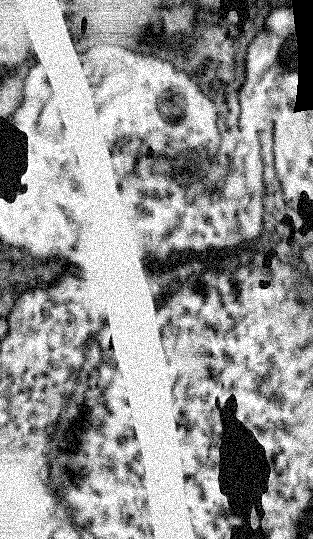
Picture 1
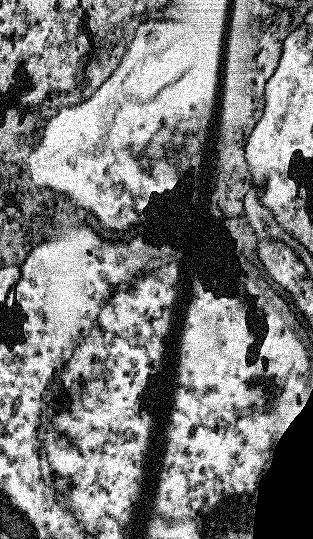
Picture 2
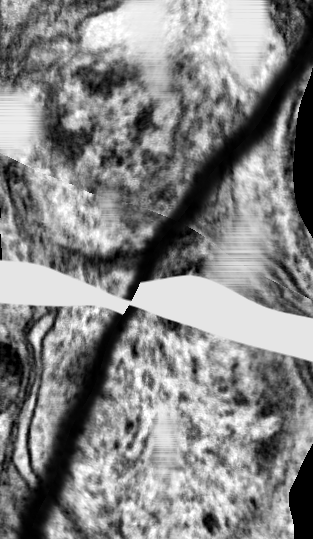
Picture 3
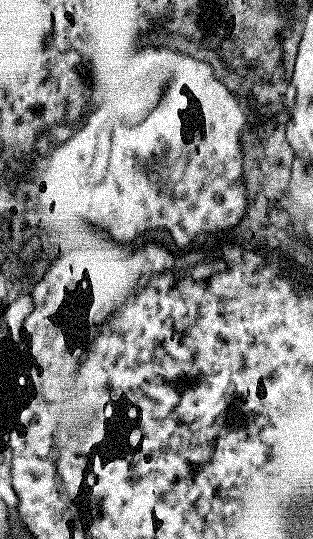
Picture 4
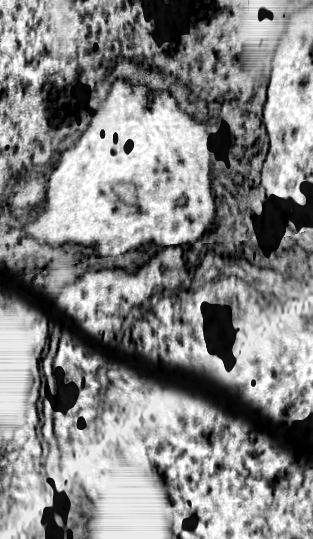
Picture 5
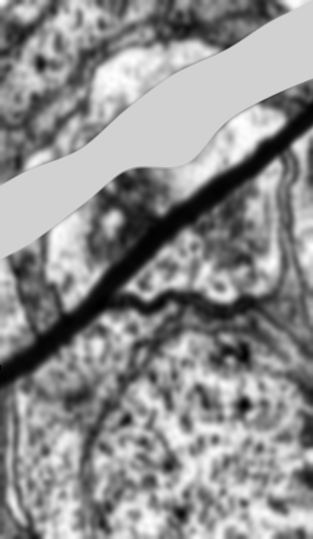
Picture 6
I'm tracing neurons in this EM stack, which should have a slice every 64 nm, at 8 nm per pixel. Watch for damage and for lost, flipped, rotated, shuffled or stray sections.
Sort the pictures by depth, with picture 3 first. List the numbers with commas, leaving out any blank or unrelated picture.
3, 6, 1, 2, 4, 5

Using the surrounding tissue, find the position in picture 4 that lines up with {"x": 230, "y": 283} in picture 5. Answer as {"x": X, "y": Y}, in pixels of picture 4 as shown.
{"x": 223, "y": 256}

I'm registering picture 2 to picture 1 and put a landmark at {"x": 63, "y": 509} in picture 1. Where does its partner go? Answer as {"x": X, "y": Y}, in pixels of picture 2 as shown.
{"x": 49, "y": 470}

